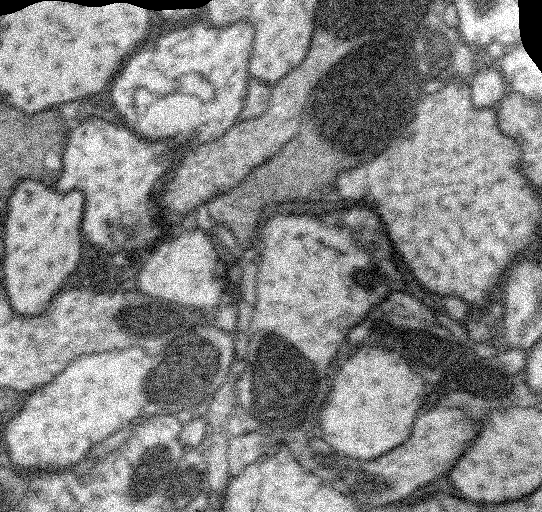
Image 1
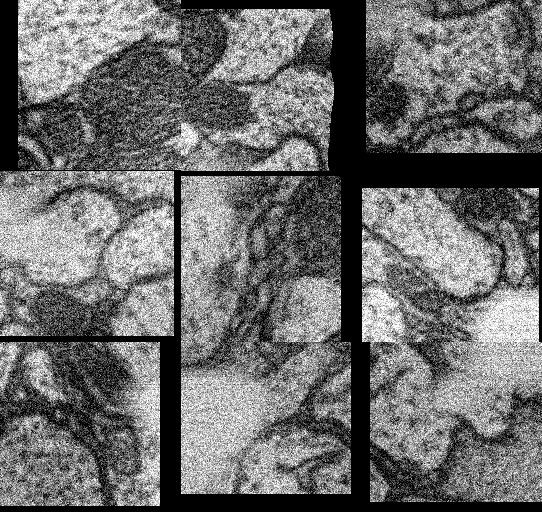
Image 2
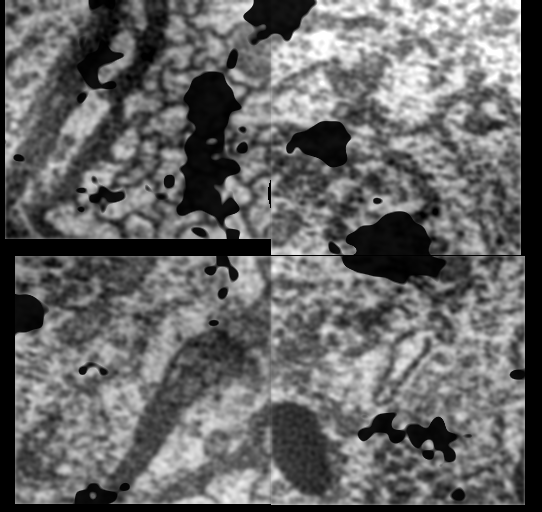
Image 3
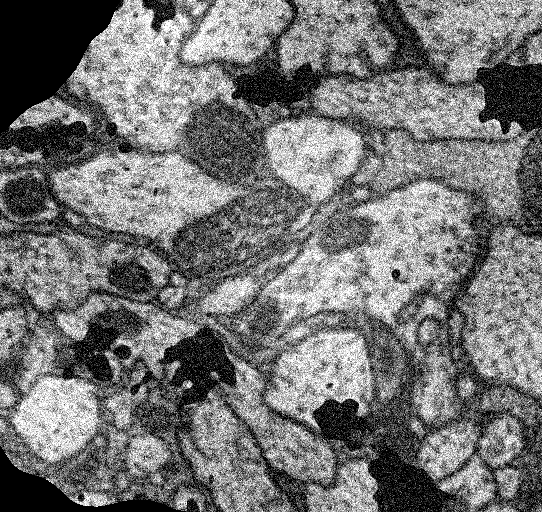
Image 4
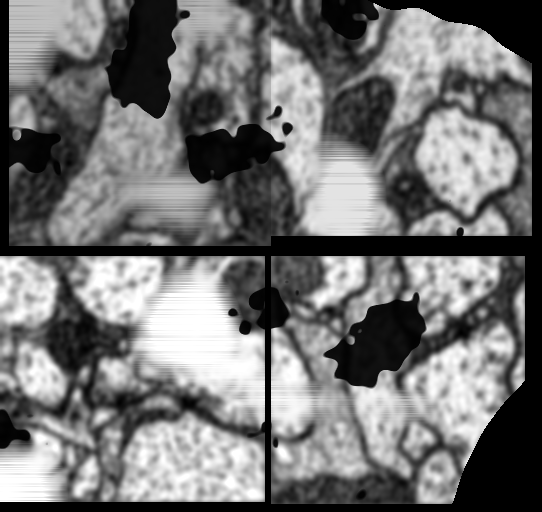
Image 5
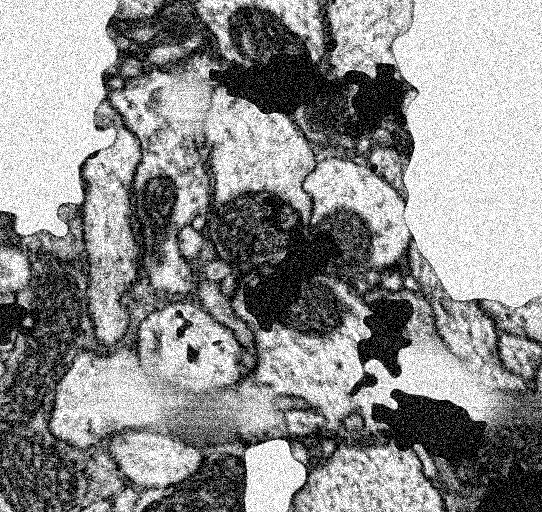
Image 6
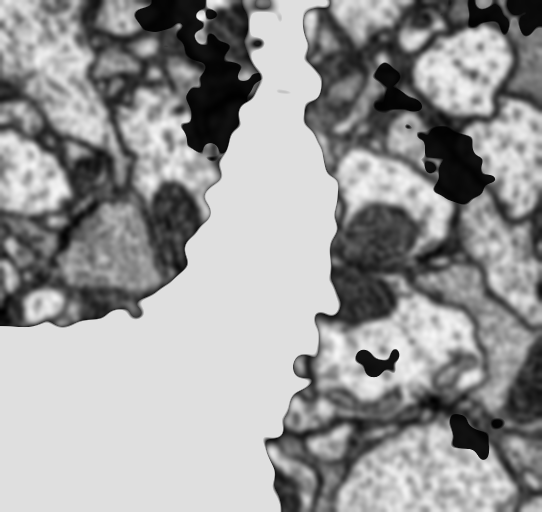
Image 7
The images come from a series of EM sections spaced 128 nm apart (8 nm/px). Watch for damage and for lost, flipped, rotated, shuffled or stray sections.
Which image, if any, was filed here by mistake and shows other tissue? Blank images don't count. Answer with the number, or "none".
3

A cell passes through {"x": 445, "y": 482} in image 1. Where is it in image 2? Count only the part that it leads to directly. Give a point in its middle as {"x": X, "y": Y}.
{"x": 128, "y": 211}

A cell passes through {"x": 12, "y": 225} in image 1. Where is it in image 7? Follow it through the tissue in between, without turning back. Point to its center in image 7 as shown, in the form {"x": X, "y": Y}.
{"x": 461, "y": 73}

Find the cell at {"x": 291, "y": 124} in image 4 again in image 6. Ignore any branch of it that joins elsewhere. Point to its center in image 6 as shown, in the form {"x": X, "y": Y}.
{"x": 357, "y": 214}

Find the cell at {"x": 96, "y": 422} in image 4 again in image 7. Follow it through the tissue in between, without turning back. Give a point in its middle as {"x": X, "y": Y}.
{"x": 17, "y": 175}

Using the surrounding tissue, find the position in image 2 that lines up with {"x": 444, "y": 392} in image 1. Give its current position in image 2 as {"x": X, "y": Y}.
{"x": 92, "y": 309}

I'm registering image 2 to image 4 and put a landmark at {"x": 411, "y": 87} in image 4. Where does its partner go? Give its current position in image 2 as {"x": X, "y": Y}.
{"x": 280, "y": 412}

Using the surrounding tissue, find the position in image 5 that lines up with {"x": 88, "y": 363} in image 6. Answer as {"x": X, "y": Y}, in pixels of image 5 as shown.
{"x": 45, "y": 241}

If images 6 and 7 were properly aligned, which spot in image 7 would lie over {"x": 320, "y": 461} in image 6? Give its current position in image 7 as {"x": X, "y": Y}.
{"x": 351, "y": 450}

